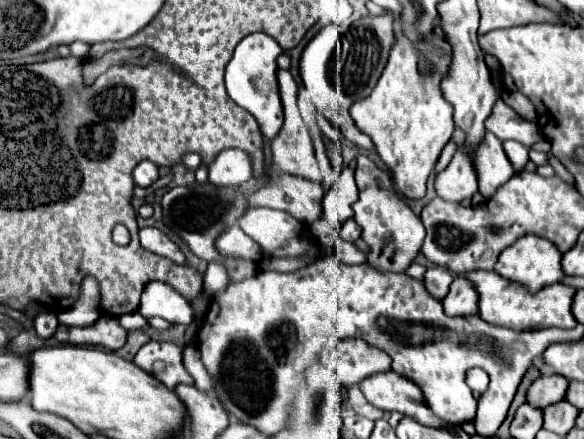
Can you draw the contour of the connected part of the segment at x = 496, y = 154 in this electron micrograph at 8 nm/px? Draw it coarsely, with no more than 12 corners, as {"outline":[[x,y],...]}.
{"outline":[[487,133],[473,163],[489,199],[515,169],[501,141]]}

